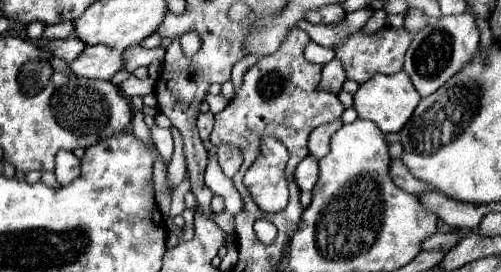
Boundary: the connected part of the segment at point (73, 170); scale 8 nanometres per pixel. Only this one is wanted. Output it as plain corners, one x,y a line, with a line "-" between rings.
60,151
56,155
54,173
60,185
70,185
80,175
80,159
72,151

